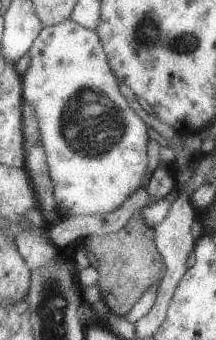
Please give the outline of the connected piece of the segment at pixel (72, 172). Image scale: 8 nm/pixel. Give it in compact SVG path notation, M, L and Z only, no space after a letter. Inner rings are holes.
M68 18L61 23L52 26L42 26L41 31L33 40L28 51L29 66L25 69L22 77L22 94L23 99L33 107L33 113L37 117L37 123L40 135L41 149L45 153L45 163L47 164L47 173L51 180L55 207L63 213L63 215L105 215L115 211L119 205L127 199L128 195L135 193L137 189L143 189L148 180L145 179L145 171L147 171L147 151L146 145L149 141L147 128L145 123L131 110L123 95L119 93L118 80L113 77L111 69L107 63L105 51L99 41L97 33L90 29L85 29L81 25L77 25L73 20Z

